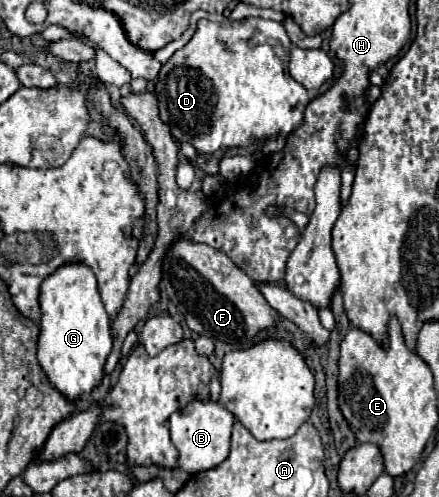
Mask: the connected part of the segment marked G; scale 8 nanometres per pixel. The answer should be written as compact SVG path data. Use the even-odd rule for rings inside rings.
M66 263L48 275L40 287L40 311L38 361L50 385L68 399L90 393L100 385L102 367L112 351L110 317L102 305L92 269L82 263Z

